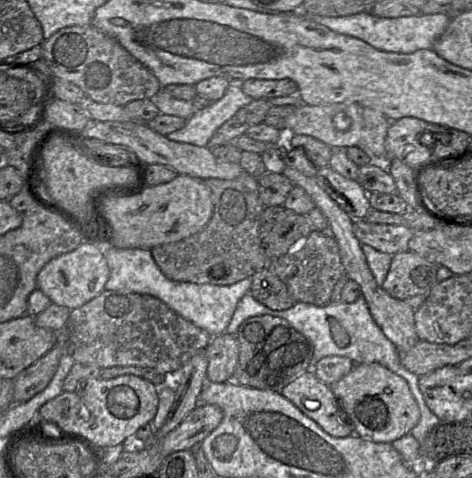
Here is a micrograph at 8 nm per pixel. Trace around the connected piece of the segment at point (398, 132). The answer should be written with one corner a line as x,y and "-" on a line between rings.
418,118
392,121
385,140
387,158
372,158
371,163
389,172
389,160
400,159
414,170
431,159
434,139
423,133
433,130
435,124

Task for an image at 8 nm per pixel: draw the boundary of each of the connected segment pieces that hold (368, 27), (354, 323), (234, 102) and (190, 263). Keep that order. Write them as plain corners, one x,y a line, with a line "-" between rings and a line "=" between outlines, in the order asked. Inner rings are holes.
361,12
355,15
342,17
307,15
307,17
319,25
325,26
339,34
360,39
377,50
403,54
410,54
423,49
432,49
436,40
447,28
451,16
452,15
438,13
397,18
381,18
370,12
=
247,293
239,301
225,333
236,335
238,328
245,320
262,315
284,318
296,330
308,338
314,348
313,363
325,356
343,356
351,359
355,364
379,363
404,378
420,409
420,419
409,432
416,440
422,441
434,427
441,423
440,419
428,408
425,402
423,394
419,389
419,376
403,366
397,348
385,336
371,316
363,294
360,294
352,303
335,303
330,301
324,306
315,306
305,302
296,302
291,308
279,311
268,308
258,302
250,293
=
230,83
221,99
195,111
184,127
166,137
172,141
207,147
215,131
252,101
253,98
243,92
240,83
=
245,171
232,180
211,178
205,180
205,183
212,193
213,201
213,214
207,226
183,240
156,246
151,249
151,254
161,271
171,280
218,286
232,285
252,277
269,264
270,260
261,246
259,236
259,219
265,206
259,197
257,178

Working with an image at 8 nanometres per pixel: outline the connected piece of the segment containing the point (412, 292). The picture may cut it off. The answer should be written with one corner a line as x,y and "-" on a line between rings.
398,252
381,287
392,297
405,300
430,291
436,283
436,272
437,265
418,254

